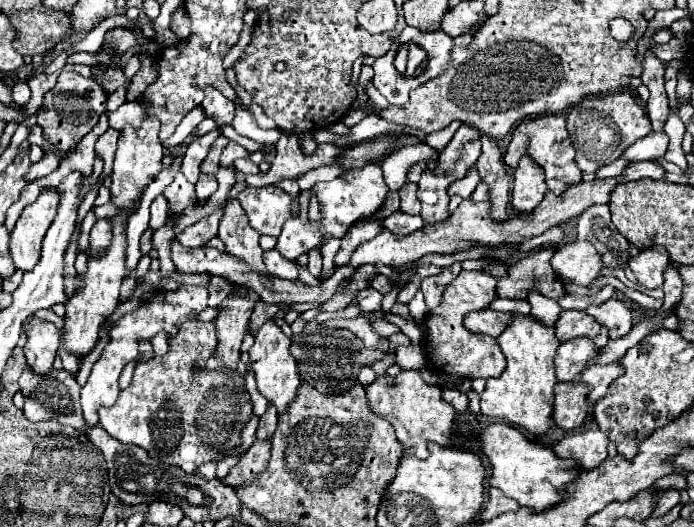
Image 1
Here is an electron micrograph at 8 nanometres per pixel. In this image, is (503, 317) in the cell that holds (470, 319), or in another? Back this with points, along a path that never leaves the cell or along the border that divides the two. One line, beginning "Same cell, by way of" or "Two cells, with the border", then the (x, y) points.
Same cell, by way of (482, 325)

